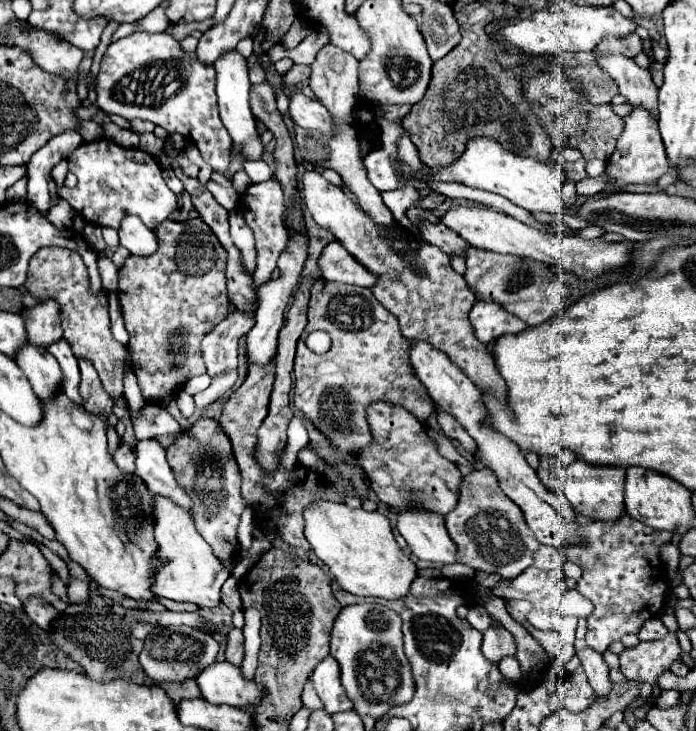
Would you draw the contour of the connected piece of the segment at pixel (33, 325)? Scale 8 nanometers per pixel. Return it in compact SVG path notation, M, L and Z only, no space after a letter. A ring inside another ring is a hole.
M46 299L36 303L34 307L24 309L20 315L26 323L28 341L38 343L42 347L48 347L50 343L58 341L58 337L62 337L60 313L62 311L54 299Z

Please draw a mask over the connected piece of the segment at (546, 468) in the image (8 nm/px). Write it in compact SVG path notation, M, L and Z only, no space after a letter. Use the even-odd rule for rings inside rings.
M562 451L562 455L558 455L556 459L540 459L538 477L540 477L542 485L556 493L564 491L566 467L574 461L576 461L576 455L570 455L570 451Z

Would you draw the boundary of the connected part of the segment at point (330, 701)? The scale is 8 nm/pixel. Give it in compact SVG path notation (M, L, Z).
M326 657L318 663L318 667L312 673L312 683L316 687L318 697L322 699L322 703L326 705L328 713L338 713L338 711L350 711L352 703L346 695L346 691L342 691L340 685L340 667L338 661L334 657Z

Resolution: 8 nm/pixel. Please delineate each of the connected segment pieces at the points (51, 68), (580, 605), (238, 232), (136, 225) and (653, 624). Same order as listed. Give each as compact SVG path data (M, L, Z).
M16 31L16 35L12 37L12 45L28 51L36 59L36 63L48 73L62 75L66 79L78 77L78 65L84 53L82 49L66 41L58 41L42 31Z
M574 589L568 593L568 603L570 603L570 613L576 617L588 617L592 613L592 603Z
M240 209L230 211L230 235L234 245L242 251L242 263L252 273L256 267L256 251L254 251L254 235L246 225Z
M126 217L126 221L122 221L118 229L118 235L120 235L120 245L126 247L132 255L148 257L158 251L156 233L148 229L138 217Z
M654 617L654 619L650 619L650 623L644 623L642 631L638 633L638 639L640 641L658 641L666 633L668 633L668 629L664 627L664 623L658 617Z

